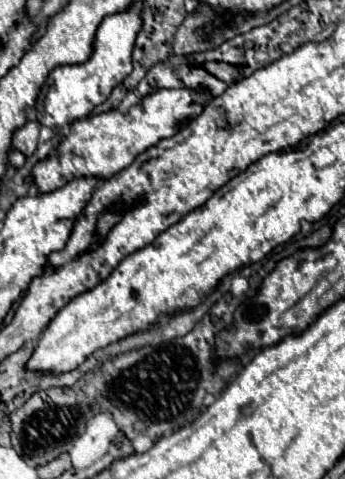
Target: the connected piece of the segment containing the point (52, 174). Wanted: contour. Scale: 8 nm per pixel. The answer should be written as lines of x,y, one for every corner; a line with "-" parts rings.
155,90
153,94
145,96
139,104
135,104
127,114
121,114
117,110
109,110
103,114
95,114
83,120
75,120
69,126
69,134
63,138
63,142
57,146
57,152
39,160
33,170
33,186
37,192
53,192
61,186
65,186
73,178
99,178
107,180
131,166
131,162
145,152
147,148
155,146
163,138
171,138
179,124
187,124
193,118
197,118
203,112
205,102
209,102
211,96
203,90

